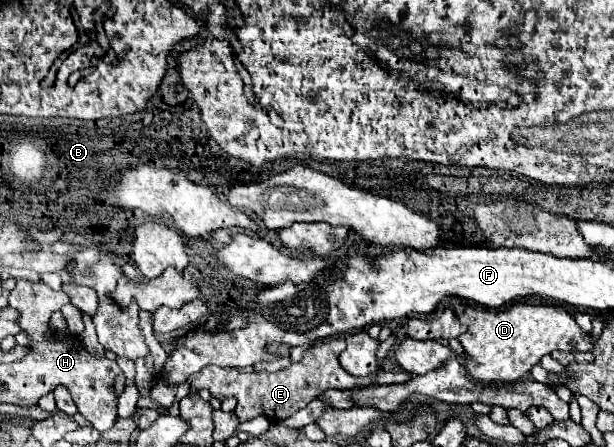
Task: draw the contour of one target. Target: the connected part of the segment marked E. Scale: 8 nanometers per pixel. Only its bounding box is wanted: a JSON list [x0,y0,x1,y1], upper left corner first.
[187,337,403,421]

